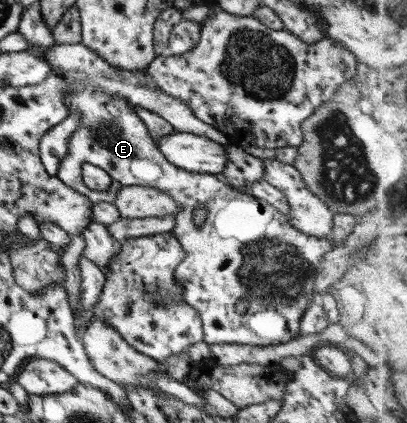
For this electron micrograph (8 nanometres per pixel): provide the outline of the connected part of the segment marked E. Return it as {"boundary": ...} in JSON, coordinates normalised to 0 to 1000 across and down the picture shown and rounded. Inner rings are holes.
{"boundary":[[[206,194],[194,199],[174,199],[174,208],[165,208],[165,222],[160,222],[160,253],[170,262],[184,262],[187,272],[194,279],[194,298],[189,307],[174,312],[170,331],[165,331],[165,359],[160,369],[145,385],[140,395],[140,407],[135,418],[140,418],[160,440],[167,440],[172,447],[187,449],[189,459],[209,463],[219,473],[219,496],[226,496],[229,487],[238,487],[243,478],[263,478],[263,482],[280,482],[287,454],[297,442],[312,437],[337,437],[337,440],[359,440],[366,444],[386,447],[405,461],[415,461],[425,475],[440,489],[440,501],[428,511],[428,532],[418,544],[418,551],[430,558],[440,570],[440,577],[447,582],[447,589],[455,593],[455,610],[430,631],[428,638],[428,660],[447,676],[447,709],[459,716],[469,728],[477,728],[489,740],[489,752],[496,766],[496,806],[504,809],[511,818],[518,813],[592,813],[612,818],[676,818],[681,813],[705,811],[710,804],[732,799],[740,790],[735,780],[735,759],[737,752],[747,745],[754,721],[769,707],[781,707],[771,690],[771,657],[786,638],[786,615],[791,605],[808,593],[816,584],[816,570],[806,560],[774,560],[759,558],[720,539],[708,527],[708,515],[703,508],[695,508],[676,492],[668,492],[663,485],[654,485],[649,478],[634,475],[627,468],[609,459],[592,459],[585,447],[577,442],[565,442],[555,437],[538,418],[511,411],[489,411],[452,404],[450,400],[435,397],[428,388],[420,388],[393,359],[391,352],[376,340],[376,329],[369,326],[369,317],[361,312],[361,303],[351,286],[327,265],[327,253],[302,232],[302,227],[287,227],[287,222],[263,222],[258,213],[238,208],[238,203],[224,203],[224,199],[209,199]],[[214,385],[248,402],[258,404],[273,423],[273,435],[263,449],[251,454],[238,454],[231,449],[219,449],[201,428],[199,416],[199,390]],[[484,485],[499,485],[504,489],[504,506],[496,520],[496,527],[482,537],[474,525],[474,494]]]}

